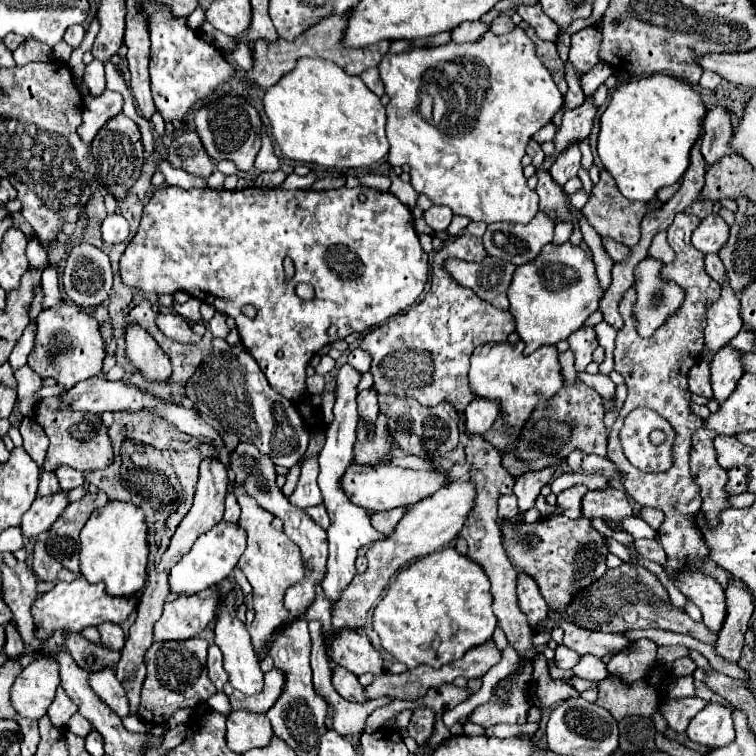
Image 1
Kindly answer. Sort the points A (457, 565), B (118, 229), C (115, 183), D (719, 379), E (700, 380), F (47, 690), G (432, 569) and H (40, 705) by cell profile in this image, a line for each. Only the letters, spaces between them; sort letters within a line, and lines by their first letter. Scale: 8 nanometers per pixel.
A G
B
C
D
E
F H

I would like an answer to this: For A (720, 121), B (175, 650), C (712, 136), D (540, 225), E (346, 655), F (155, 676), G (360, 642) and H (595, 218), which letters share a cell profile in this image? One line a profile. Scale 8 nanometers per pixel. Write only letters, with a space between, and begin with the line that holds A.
A C
B F
D
E G
H

